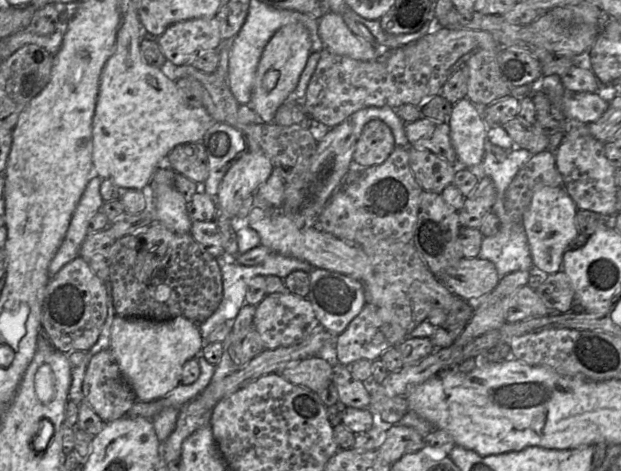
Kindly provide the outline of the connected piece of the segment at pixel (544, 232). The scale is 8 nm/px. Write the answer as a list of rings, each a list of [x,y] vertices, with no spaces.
[[[543,187],[536,191],[523,215],[523,226],[531,251],[533,267],[550,274],[561,271],[564,252],[579,234],[576,227],[576,207],[564,187]]]

